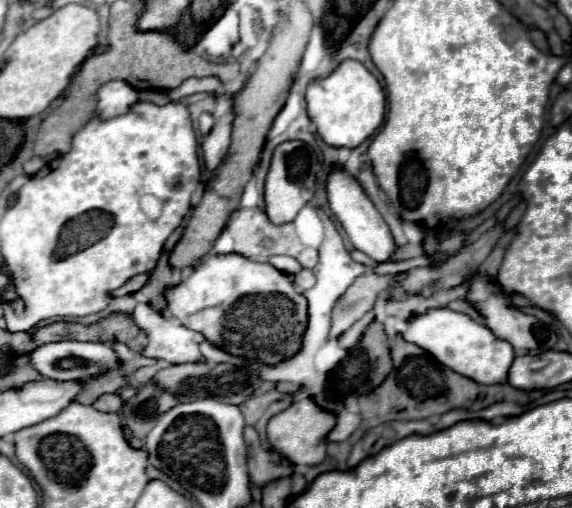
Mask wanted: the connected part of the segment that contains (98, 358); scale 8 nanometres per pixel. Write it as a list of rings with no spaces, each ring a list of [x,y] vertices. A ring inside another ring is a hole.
[[[52,342],[42,344],[30,354],[32,364],[38,368],[38,372],[44,378],[52,380],[94,380],[104,376],[110,370],[118,370],[122,364],[122,358],[114,348],[102,342]]]

